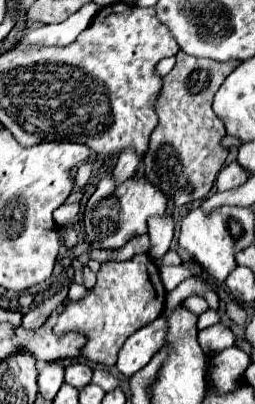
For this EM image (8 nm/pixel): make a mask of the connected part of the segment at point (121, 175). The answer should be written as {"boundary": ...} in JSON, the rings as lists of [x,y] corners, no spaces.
{"boundary":[[[133,150],[121,152],[119,160],[117,160],[115,168],[113,168],[113,174],[111,174],[113,180],[115,180],[115,184],[123,184],[125,180],[129,180],[133,176],[137,164],[139,164],[139,156]]]}

